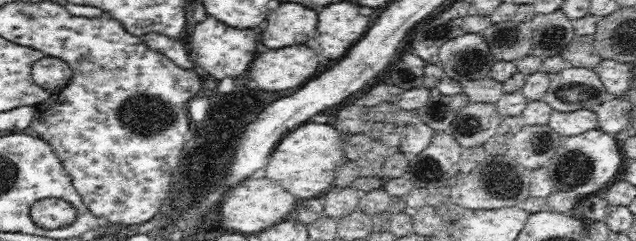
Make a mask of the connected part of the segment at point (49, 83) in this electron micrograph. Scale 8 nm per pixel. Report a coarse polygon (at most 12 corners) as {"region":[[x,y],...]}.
{"region":[[51,55],[38,59],[32,78],[58,92],[71,80],[71,66]]}

